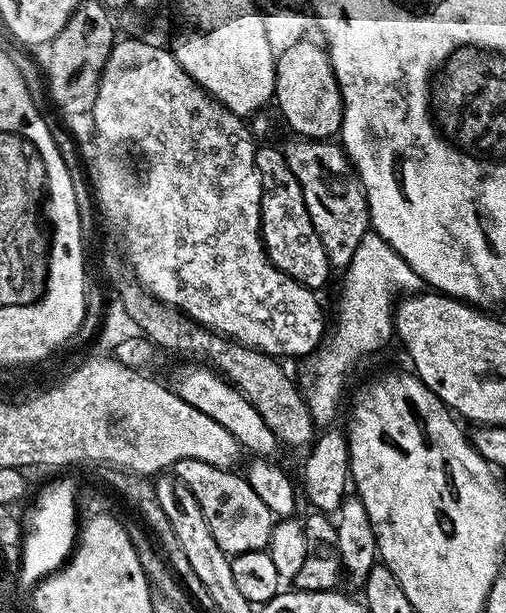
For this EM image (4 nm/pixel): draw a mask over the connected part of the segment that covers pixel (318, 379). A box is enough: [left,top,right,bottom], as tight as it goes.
[298,231,422,427]

